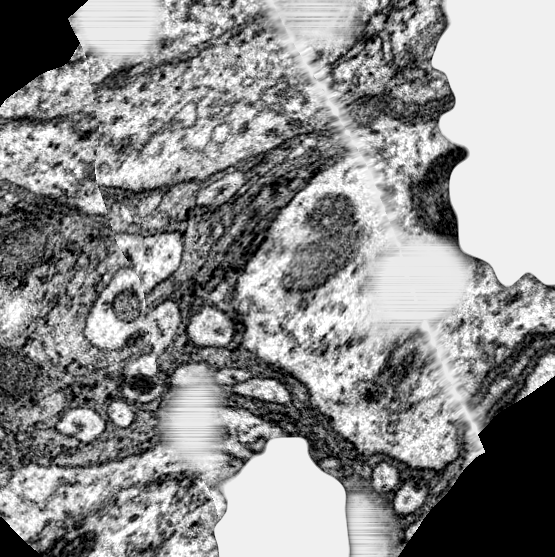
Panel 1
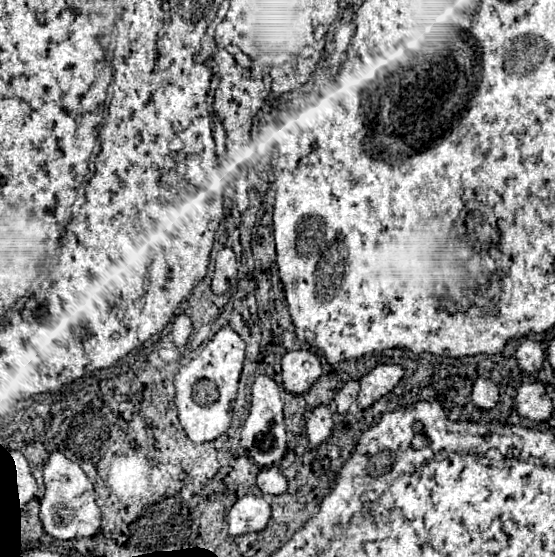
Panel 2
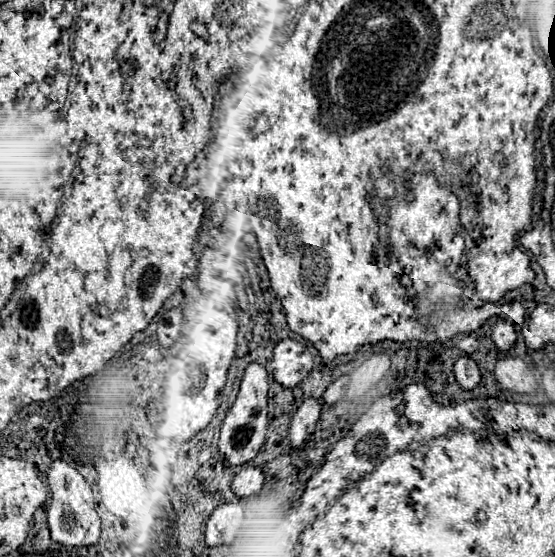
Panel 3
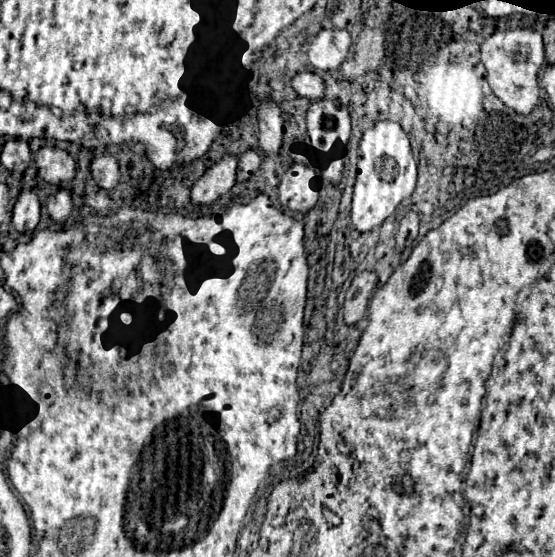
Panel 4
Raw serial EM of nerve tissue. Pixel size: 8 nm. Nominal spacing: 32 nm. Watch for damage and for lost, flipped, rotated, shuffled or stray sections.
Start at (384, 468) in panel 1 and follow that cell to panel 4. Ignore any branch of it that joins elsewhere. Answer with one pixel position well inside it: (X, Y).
(60, 205)

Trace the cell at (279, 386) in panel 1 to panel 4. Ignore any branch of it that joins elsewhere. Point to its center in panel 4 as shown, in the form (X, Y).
(218, 179)

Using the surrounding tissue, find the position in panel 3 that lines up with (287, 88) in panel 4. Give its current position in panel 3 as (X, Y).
(271, 474)

